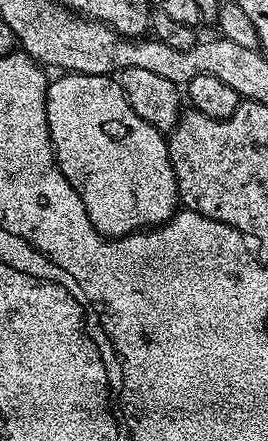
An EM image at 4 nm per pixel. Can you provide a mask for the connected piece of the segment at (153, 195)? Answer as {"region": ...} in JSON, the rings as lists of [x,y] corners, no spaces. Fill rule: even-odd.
{"region":[[[63,73],[58,77],[60,79],[52,78],[47,85],[47,125],[51,134],[51,147],[55,150],[55,159],[59,162],[61,173],[81,197],[81,201],[85,205],[85,213],[91,224],[107,238],[120,239],[123,235],[132,235],[134,231],[142,231],[166,223],[177,210],[179,190],[173,173],[173,165],[169,161],[169,149],[164,132],[158,131],[153,125],[149,125],[145,121],[141,121],[141,117],[137,117],[137,113],[133,113],[125,93],[119,88],[118,82],[112,76]]]}

